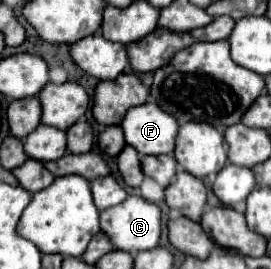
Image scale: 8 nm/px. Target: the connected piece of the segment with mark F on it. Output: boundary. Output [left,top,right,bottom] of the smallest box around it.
[122,101,178,155]

